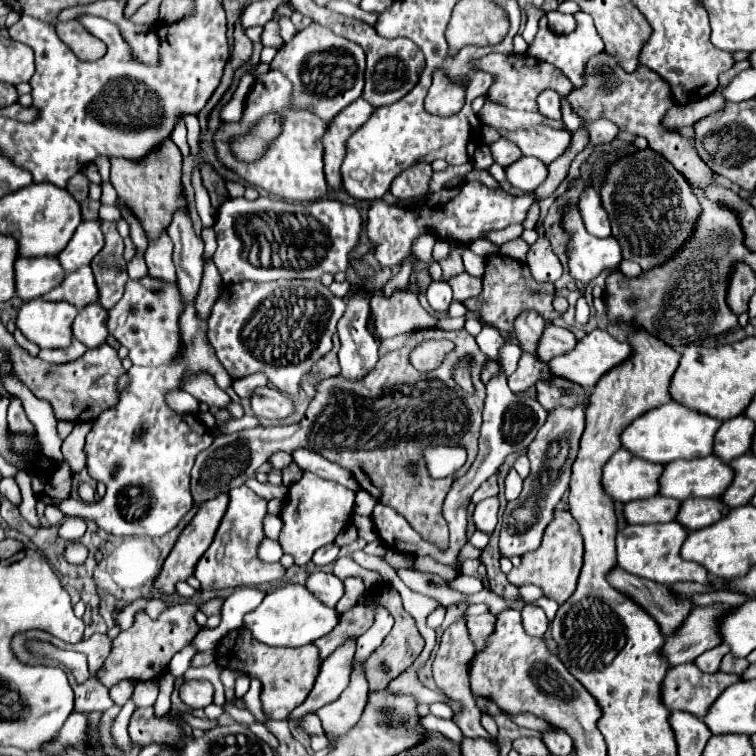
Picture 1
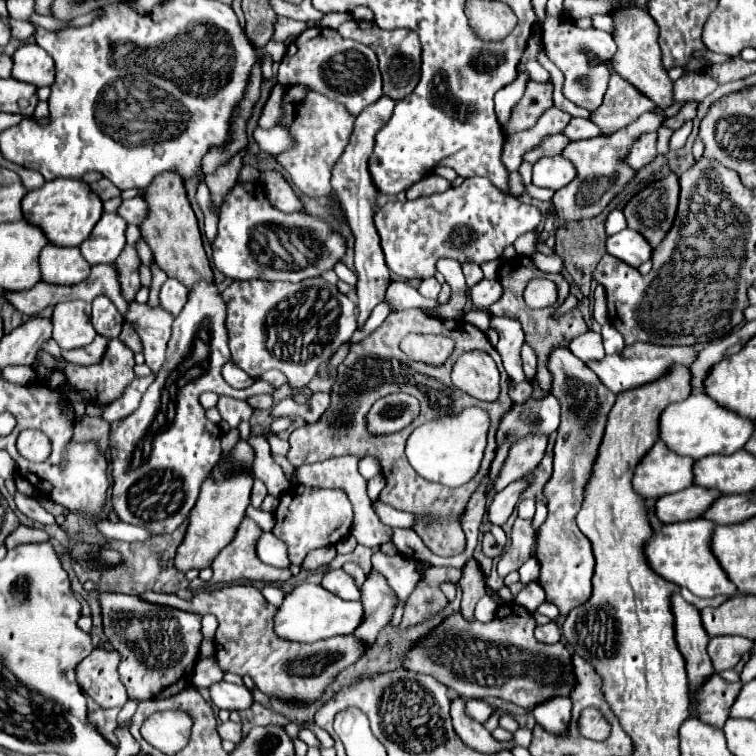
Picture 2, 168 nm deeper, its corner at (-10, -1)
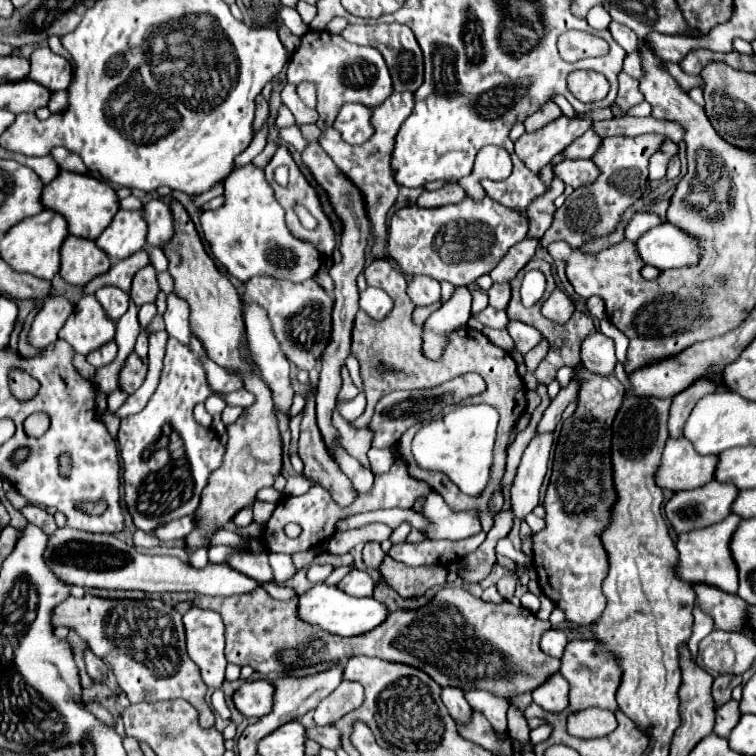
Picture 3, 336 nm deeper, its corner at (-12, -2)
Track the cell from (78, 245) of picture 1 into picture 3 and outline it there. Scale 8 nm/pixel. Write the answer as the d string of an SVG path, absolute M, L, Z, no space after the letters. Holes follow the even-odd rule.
M118 210L110 226L98 236L96 246L108 254L112 262L132 256L146 244L146 222L142 210Z

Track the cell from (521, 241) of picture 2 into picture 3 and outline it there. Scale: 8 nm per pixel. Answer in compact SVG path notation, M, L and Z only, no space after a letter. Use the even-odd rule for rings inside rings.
M558 178L552 180L552 188L534 198L532 204L528 206L526 214L528 214L528 220L530 220L530 230L528 230L528 238L536 238L540 240L546 232L546 228L552 224L552 216L554 216L554 198L558 198L560 194L564 192L564 184L558 182Z

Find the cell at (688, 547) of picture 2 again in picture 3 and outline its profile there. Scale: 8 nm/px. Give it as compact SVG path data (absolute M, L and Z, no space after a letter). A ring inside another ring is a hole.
M730 514L728 518L724 518L724 522L718 522L714 526L708 528L700 528L700 530L690 530L686 534L678 534L676 540L676 550L678 550L678 562L674 564L674 574L694 586L694 584L708 584L714 588L720 588L722 592L728 594L736 594L738 592L738 572L736 572L736 564L730 556L730 538L736 530L740 522L740 516Z

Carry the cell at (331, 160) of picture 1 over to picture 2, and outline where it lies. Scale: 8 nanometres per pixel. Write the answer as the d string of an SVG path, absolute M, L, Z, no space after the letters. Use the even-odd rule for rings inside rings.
M382 95L376 103L368 105L358 117L356 117L356 127L350 139L350 145L344 149L344 153L340 155L340 159L336 161L336 165L332 167L332 189L334 195L338 197L342 211L348 219L348 225L356 237L356 257L354 257L354 265L356 265L356 275L358 275L358 287L356 287L356 295L358 295L358 325L364 325L364 321L368 319L368 315L372 313L372 309L384 299L384 291L390 283L390 269L386 267L384 261L384 253L380 247L380 237L378 231L374 227L374 213L376 213L376 199L378 199L378 189L374 189L372 185L372 177L368 171L368 159L370 153L374 151L374 135L378 133L378 129L382 129L394 111L396 101Z

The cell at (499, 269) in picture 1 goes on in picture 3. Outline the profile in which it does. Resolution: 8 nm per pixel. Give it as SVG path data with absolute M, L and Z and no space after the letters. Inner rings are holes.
M530 260L530 262L516 274L516 278L510 282L510 286L512 286L512 298L510 298L510 304L508 304L508 308L506 308L508 318L510 318L510 320L520 320L520 322L530 324L530 326L540 330L544 335L544 338L548 340L548 346L550 346L550 348L548 348L548 354L546 354L546 358L540 362L538 370L536 370L534 374L528 374L528 382L526 382L526 386L532 386L532 390L534 390L538 382L550 384L550 382L554 380L556 372L558 372L562 366L576 368L576 366L580 364L580 344L582 344L582 338L586 338L588 334L592 334L596 328L594 328L594 322L590 320L590 316L586 316L586 314L582 314L582 312L574 312L572 318L570 318L564 325L550 322L548 318L544 318L544 316L540 314L540 306L542 306L542 302L550 296L550 292L552 292L554 286L556 286L556 284L554 284L554 276L552 276L552 266L550 266L546 260ZM532 268L540 268L540 270L546 274L546 278L548 278L548 286L546 286L544 296L542 296L532 308L524 308L522 302L520 302L520 292L518 292L518 290L520 290L520 284L522 284L524 274L526 274L528 270L532 270Z

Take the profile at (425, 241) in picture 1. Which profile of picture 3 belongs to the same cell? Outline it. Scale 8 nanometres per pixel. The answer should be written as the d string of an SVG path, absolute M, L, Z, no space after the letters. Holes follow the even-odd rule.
M456 286L450 300L446 300L424 322L424 354L428 358L440 358L444 350L444 334L464 326L470 320L472 294L466 286Z

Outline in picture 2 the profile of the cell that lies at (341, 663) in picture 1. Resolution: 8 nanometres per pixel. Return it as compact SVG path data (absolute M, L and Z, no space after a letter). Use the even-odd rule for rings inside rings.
M372 567L368 579L362 585L362 605L364 605L364 621L356 629L356 637L366 645L374 645L380 627L384 627L398 605L398 597L388 585L386 577Z

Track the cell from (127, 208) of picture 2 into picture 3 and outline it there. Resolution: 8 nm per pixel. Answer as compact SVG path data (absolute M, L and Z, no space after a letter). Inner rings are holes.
M158 198L146 202L142 206L144 220L148 224L148 242L154 246L162 246L174 232L170 206Z

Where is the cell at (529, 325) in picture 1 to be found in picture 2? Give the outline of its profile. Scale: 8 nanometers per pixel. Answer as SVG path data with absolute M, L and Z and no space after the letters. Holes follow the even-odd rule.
M556 349L550 355L548 369L554 377L552 393L560 399L562 405L562 423L558 427L554 445L554 473L544 487L548 519L538 533L538 583L546 591L546 601L554 603L562 615L568 615L574 607L586 603L592 595L594 555L588 537L576 525L576 513L582 507L584 487L590 479L590 469L602 443L606 417L616 401L616 395L610 393L610 389L598 381L596 373L568 349Z

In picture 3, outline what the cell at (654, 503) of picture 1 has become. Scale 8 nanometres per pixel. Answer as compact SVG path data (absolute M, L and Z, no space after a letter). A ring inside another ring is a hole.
M712 480L708 482L708 486L676 492L666 502L664 514L666 520L672 524L672 528L678 534L682 534L724 520L730 514L730 506L736 496L738 496L736 486Z

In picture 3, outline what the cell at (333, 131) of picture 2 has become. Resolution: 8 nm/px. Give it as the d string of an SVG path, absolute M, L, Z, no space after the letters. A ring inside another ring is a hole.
M344 104L338 110L334 128L340 132L342 140L348 144L364 144L372 136L370 126L372 110L360 104Z

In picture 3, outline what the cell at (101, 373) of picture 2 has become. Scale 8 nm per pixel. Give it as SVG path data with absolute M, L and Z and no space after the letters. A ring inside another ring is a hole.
M136 352L128 354L120 374L118 374L118 384L120 384L120 390L124 390L126 394L132 394L136 388L142 386L146 378L146 366L144 362L138 358Z

